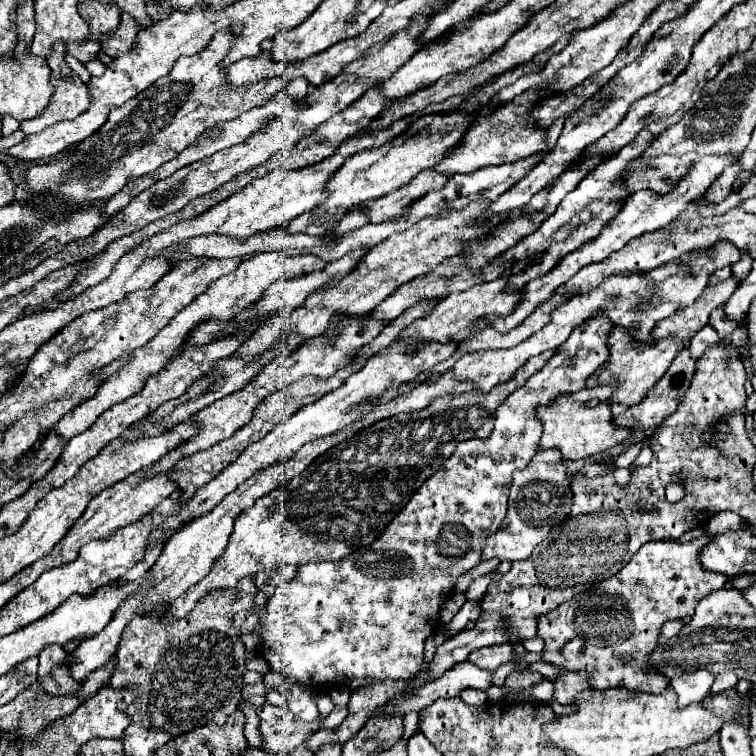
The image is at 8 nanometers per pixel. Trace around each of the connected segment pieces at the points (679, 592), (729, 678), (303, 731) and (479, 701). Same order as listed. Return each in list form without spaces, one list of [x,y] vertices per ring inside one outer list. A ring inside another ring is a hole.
[[[705,533],[699,539],[687,543],[675,541],[651,541],[645,543],[621,573],[609,577],[609,581],[601,581],[601,585],[591,585],[589,591],[577,593],[577,597],[561,603],[557,609],[545,613],[537,619],[537,637],[543,639],[545,647],[541,653],[541,661],[561,667],[567,671],[585,671],[589,677],[591,689],[605,689],[617,683],[623,683],[629,689],[645,689],[649,693],[659,693],[669,685],[669,679],[659,675],[653,667],[649,667],[647,655],[653,653],[657,645],[659,629],[669,619],[681,619],[693,615],[695,605],[709,595],[711,591],[723,589],[727,576],[719,573],[705,573],[697,565],[697,549],[705,545],[711,535]]]
[[[727,671],[727,673],[723,673],[723,675],[717,675],[717,677],[715,677],[715,683],[713,683],[713,687],[711,687],[711,693],[709,693],[709,695],[721,693],[721,691],[731,689],[731,687],[735,687],[735,685],[737,685],[737,677],[735,677],[735,673],[733,673],[733,671]]]
[[[269,703],[257,709],[261,719],[261,751],[265,753],[279,753],[279,751],[293,751],[301,743],[309,739],[311,733],[323,727],[325,715],[321,715],[313,723],[303,723],[299,717],[293,717],[287,707],[273,707]]]
[[[465,689],[465,693],[459,693],[459,697],[467,705],[484,705],[487,703],[487,693],[481,689]]]

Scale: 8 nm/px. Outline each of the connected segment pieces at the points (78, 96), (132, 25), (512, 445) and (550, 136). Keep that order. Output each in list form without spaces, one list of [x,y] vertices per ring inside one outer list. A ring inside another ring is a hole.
[[[57,41],[47,57],[47,61],[51,61],[49,81],[55,87],[55,93],[51,95],[51,101],[41,115],[19,121],[19,129],[23,133],[39,133],[59,121],[73,119],[81,115],[89,105],[87,85],[77,75],[73,75],[73,71],[63,61],[63,55],[57,53],[57,47],[65,47],[65,43]]]
[[[123,15],[119,27],[109,33],[109,37],[101,37],[101,49],[111,57],[119,57],[133,49],[133,45],[137,43],[137,33],[139,25],[135,23],[135,19],[131,15]]]
[[[597,313],[597,317],[577,325],[569,335],[569,341],[559,347],[559,355],[555,355],[539,373],[529,377],[523,387],[501,403],[491,435],[487,439],[469,439],[459,443],[441,469],[437,469],[437,473],[417,489],[405,509],[393,517],[377,541],[341,561],[301,565],[295,579],[277,585],[267,603],[265,615],[251,631],[261,635],[259,655],[265,657],[271,669],[279,671],[289,681],[299,681],[309,687],[317,687],[321,681],[351,681],[365,675],[377,677],[379,681],[387,677],[413,679],[423,661],[425,639],[433,635],[439,625],[439,609],[445,603],[447,593],[453,593],[453,585],[459,575],[481,563],[485,539],[495,533],[505,519],[511,473],[515,469],[525,469],[533,453],[537,453],[539,437],[543,433],[537,407],[551,405],[559,395],[585,387],[585,381],[609,357],[611,329],[613,323],[605,313]]]
[[[559,117],[559,119],[545,131],[545,133],[547,133],[547,145],[549,145],[549,149],[553,149],[553,145],[557,143],[557,137],[559,137],[559,133],[561,133],[563,121],[565,121],[565,117]]]

